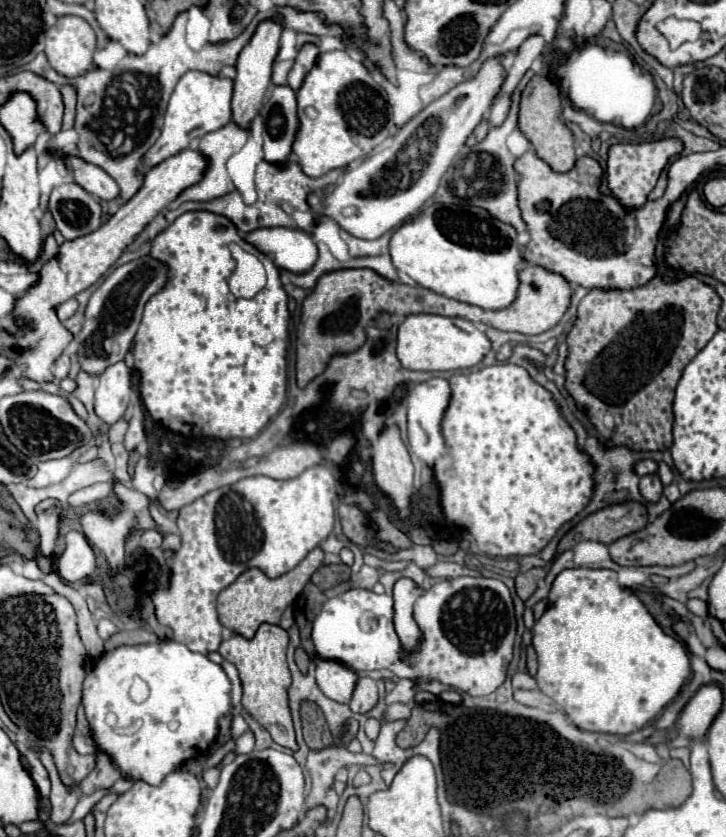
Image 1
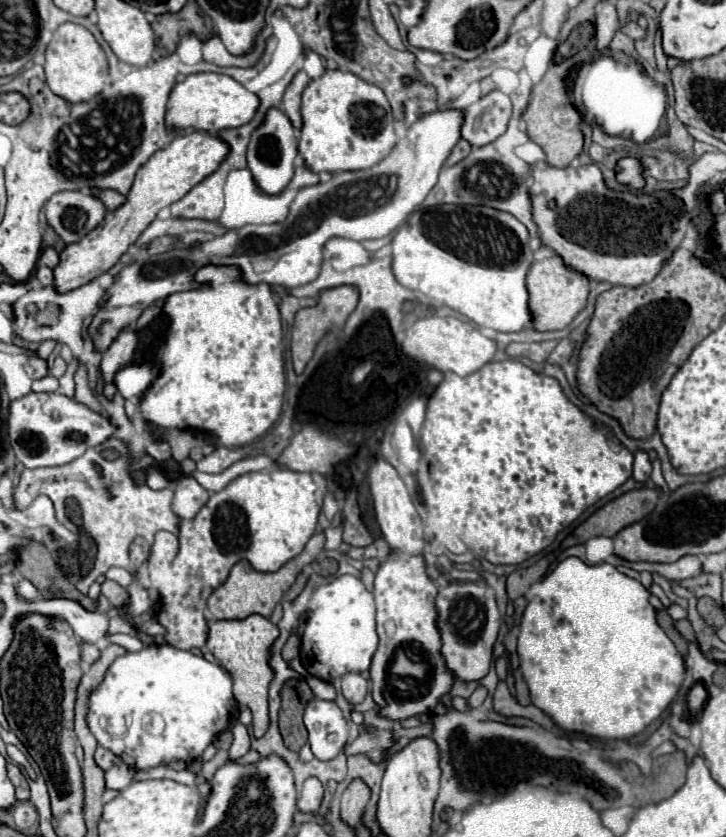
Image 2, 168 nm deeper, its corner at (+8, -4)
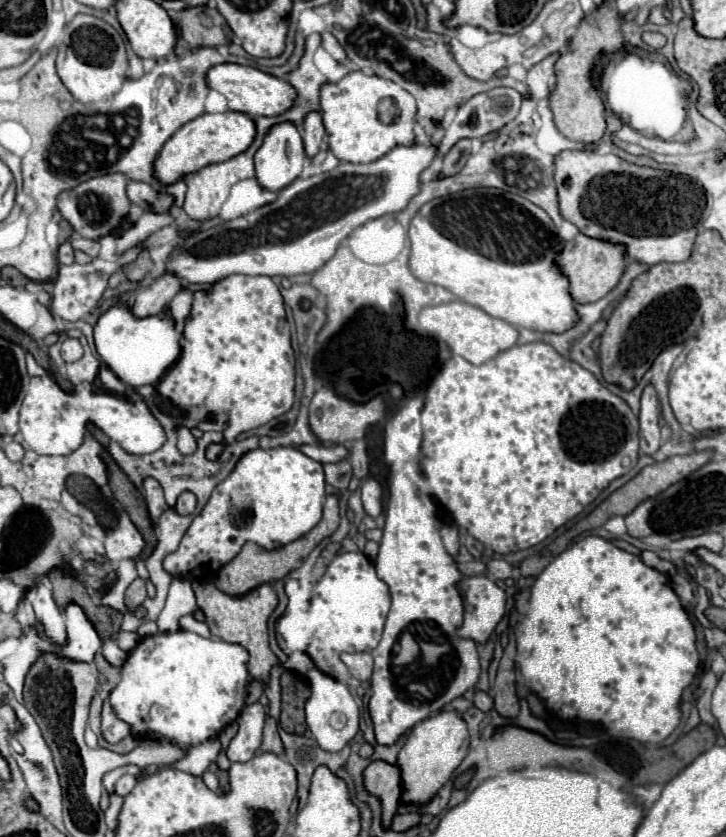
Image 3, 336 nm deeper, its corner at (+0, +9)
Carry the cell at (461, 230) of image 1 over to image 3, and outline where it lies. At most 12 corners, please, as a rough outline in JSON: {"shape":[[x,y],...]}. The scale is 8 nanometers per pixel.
{"shape":[[519,194],[427,202],[409,266],[519,328],[579,322],[563,242]]}

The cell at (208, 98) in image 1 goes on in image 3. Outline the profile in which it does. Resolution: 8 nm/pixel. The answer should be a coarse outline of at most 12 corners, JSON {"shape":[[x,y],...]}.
{"shape":[[213,66],[207,84],[229,110],[279,116],[297,98],[287,80],[241,66]]}

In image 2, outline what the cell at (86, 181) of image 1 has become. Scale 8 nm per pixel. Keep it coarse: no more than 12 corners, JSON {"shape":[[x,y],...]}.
{"shape":[[93,187],[91,195],[101,199],[109,211],[125,203],[117,191],[101,191]]}

